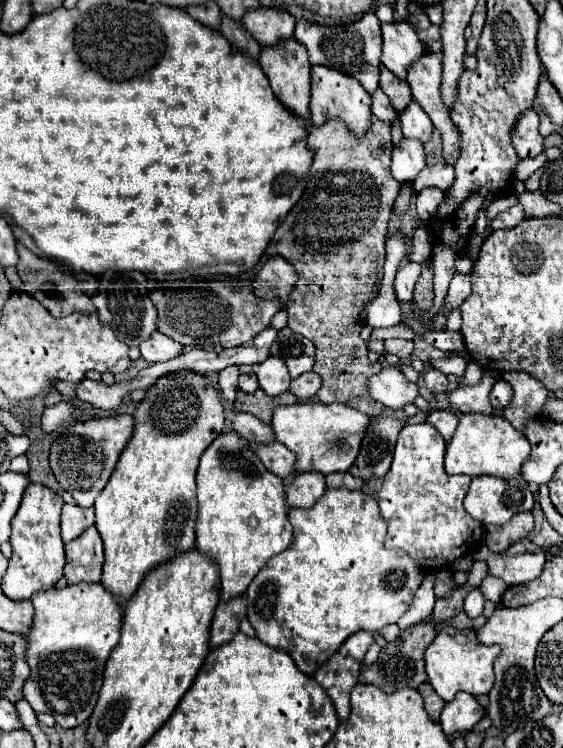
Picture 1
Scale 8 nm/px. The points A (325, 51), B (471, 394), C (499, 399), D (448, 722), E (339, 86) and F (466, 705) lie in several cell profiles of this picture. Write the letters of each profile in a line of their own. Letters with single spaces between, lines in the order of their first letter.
A
B
C
D F
E

